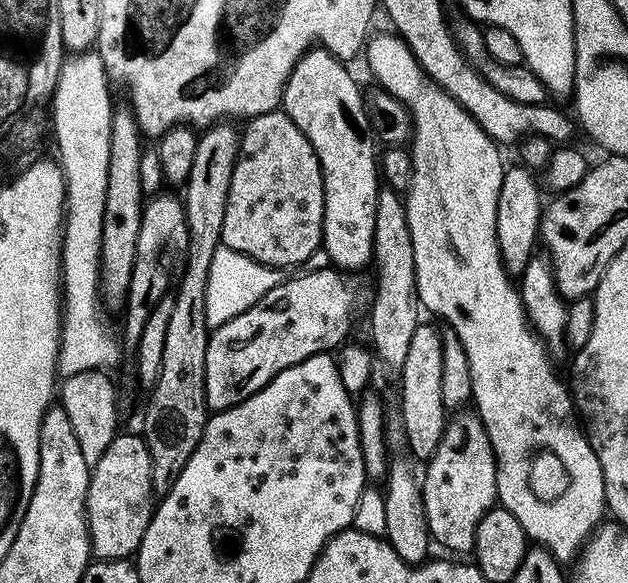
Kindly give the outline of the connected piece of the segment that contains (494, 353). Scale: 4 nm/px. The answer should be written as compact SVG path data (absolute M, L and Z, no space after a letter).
M387 31L381 37L373 36L367 42L366 54L368 53L368 65L376 76L375 84L385 89L394 99L398 99L412 115L412 135L410 138L410 152L412 154L412 185L406 194L406 208L408 211L408 226L410 227L410 239L414 247L414 271L416 272L416 295L419 304L425 310L428 309L436 317L441 317L447 328L453 329L466 351L466 359L470 359L470 383L472 384L472 400L475 412L478 414L488 438L492 444L492 453L496 457L496 496L499 504L518 519L518 523L524 528L524 533L529 542L543 547L552 552L552 556L561 563L575 562L578 554L583 550L587 540L596 532L598 526L605 520L606 506L604 504L604 476L602 467L598 463L598 455L594 455L592 444L588 442L587 432L582 428L578 420L577 410L574 408L574 397L566 386L560 382L552 361L548 358L549 350L543 341L536 336L528 317L524 313L524 304L520 298L520 290L514 284L513 278L504 269L503 259L500 257L498 239L495 235L495 212L498 206L499 188L506 170L506 162L500 158L501 150L497 142L486 135L480 126L466 110L451 97L443 87L437 85L431 77L425 73L418 59L410 51L410 47L403 38L395 32Z

